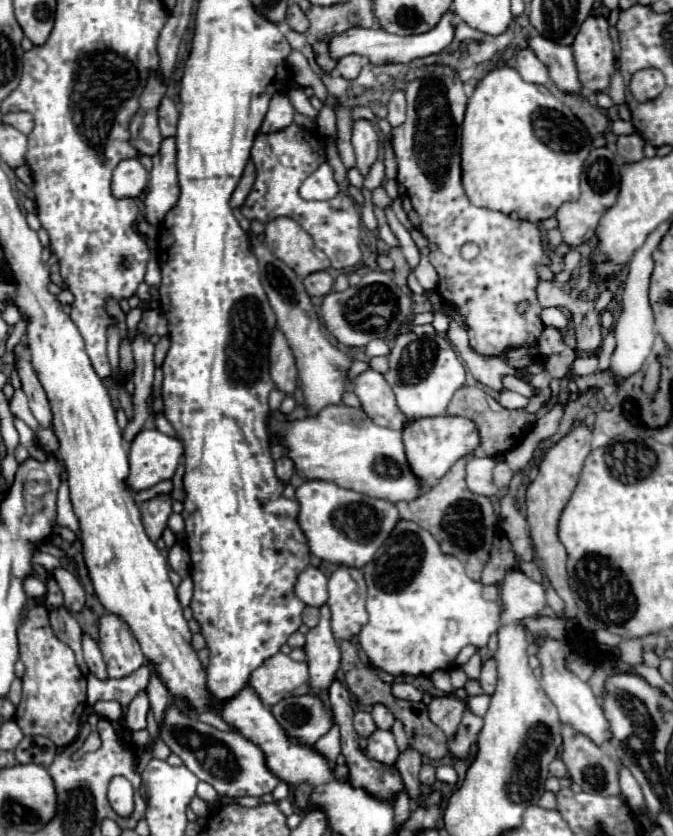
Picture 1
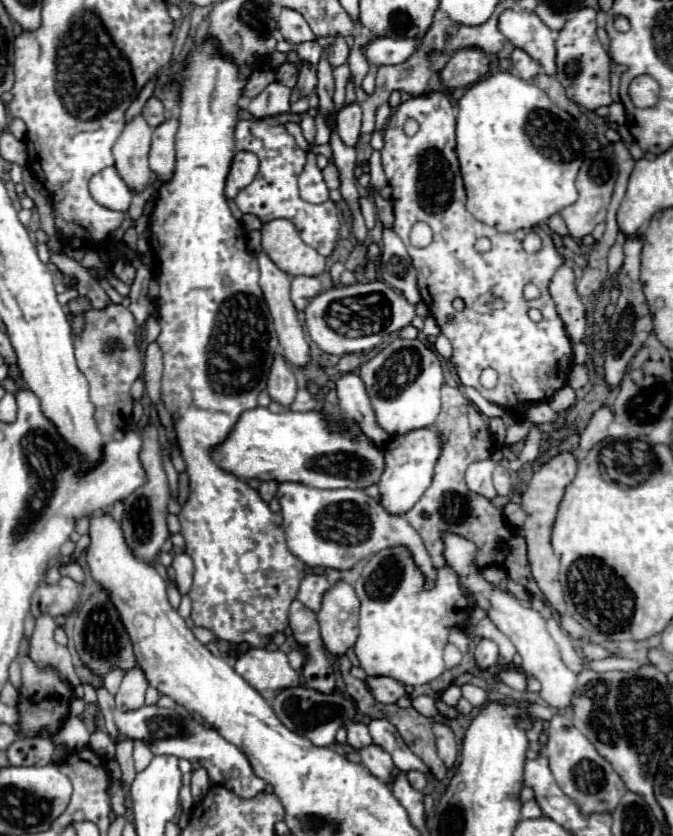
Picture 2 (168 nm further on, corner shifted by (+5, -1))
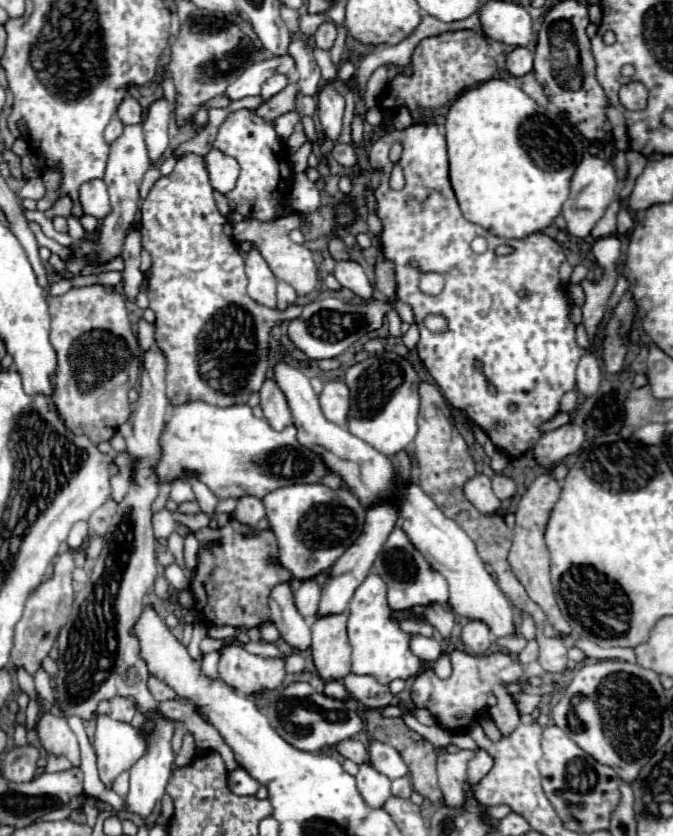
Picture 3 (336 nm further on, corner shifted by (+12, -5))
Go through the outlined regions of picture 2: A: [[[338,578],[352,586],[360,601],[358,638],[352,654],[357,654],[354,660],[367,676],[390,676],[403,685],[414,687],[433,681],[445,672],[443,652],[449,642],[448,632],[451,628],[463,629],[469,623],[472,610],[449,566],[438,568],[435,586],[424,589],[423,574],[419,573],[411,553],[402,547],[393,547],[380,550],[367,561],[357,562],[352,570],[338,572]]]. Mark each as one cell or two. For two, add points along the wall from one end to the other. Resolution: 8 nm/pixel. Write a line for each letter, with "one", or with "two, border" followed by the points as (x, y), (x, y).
A: one

